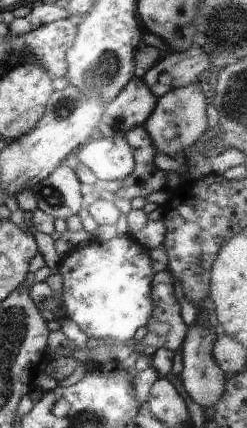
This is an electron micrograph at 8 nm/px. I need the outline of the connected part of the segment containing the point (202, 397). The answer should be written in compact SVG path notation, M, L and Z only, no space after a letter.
M197 323L190 327L182 347L184 367L179 374L184 390L203 409L213 408L224 393L228 376L216 364L212 342L216 331L205 337Z

